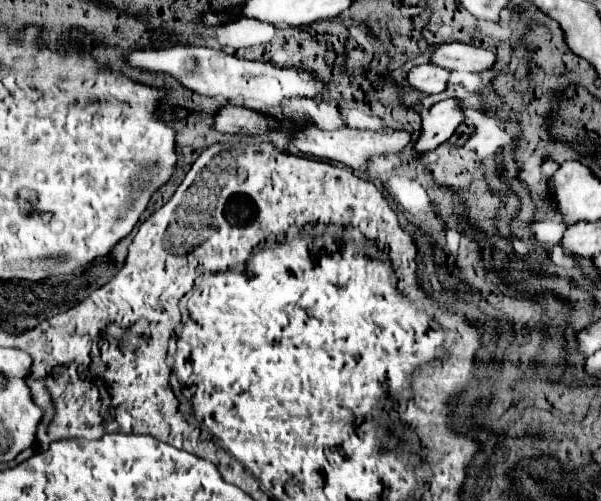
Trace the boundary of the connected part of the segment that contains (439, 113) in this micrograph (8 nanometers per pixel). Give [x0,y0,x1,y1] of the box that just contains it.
[414,98,464,154]

